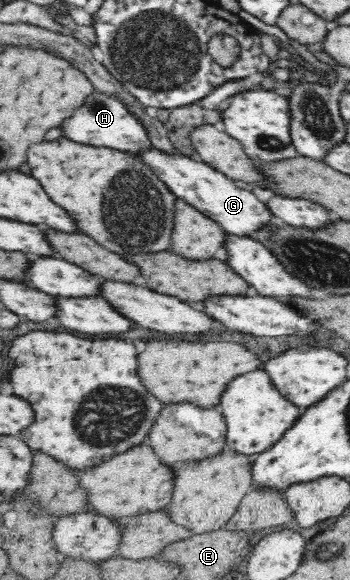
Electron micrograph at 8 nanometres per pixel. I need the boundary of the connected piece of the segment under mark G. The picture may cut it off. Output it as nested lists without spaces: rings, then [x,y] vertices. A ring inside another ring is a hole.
[[[147,149],[141,153],[141,156],[152,166],[157,176],[173,190],[173,194],[177,194],[178,198],[185,198],[189,204],[208,214],[219,222],[227,233],[233,236],[251,237],[257,231],[263,231],[271,225],[273,212],[269,206],[259,201],[249,186],[230,178],[212,165],[203,161],[193,161],[181,154],[165,155],[155,149]]]

